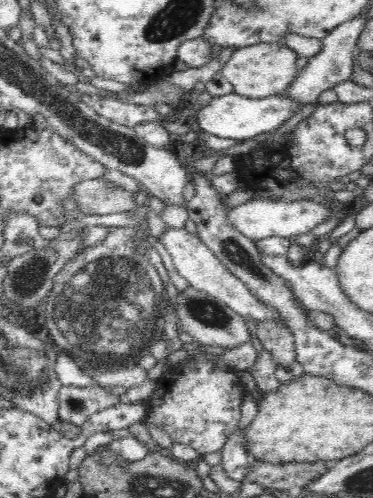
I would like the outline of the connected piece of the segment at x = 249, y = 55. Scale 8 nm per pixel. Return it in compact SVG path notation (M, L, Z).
M255 44L236 49L222 65L222 75L232 84L234 93L247 98L265 98L281 95L298 75L296 50L285 44Z

